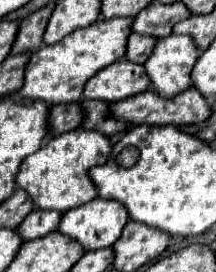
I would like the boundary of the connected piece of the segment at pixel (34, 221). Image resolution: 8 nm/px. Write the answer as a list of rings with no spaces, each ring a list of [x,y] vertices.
[[[35,209],[27,215],[27,219],[19,225],[19,233],[23,239],[39,239],[47,233],[53,233],[57,229],[57,221],[61,221],[63,213],[53,213],[53,211],[43,211]]]

